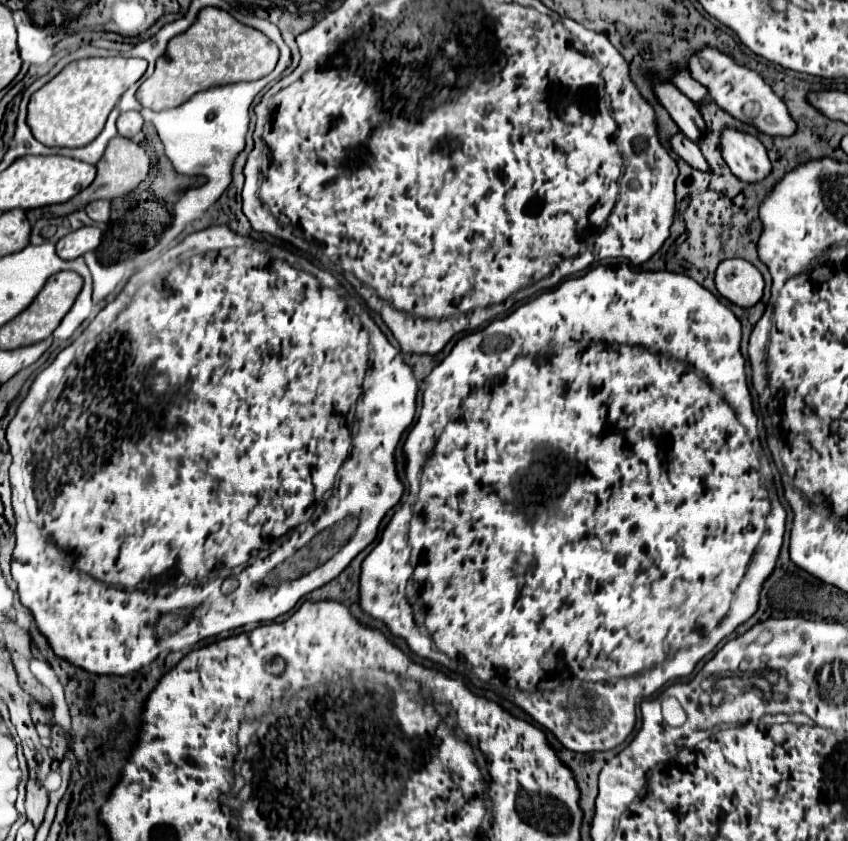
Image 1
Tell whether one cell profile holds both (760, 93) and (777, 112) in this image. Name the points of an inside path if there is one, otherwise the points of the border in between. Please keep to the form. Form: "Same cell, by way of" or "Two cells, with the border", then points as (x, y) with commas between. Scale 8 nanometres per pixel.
Same cell, by way of (770, 101)

